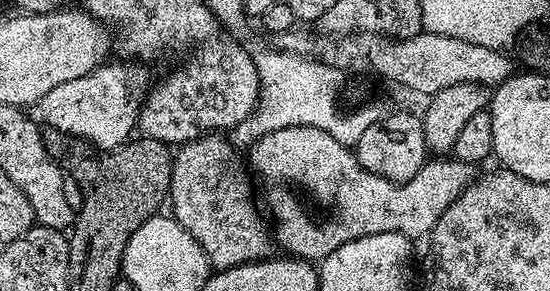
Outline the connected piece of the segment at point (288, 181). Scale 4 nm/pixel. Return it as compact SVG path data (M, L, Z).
M311 126L280 128L271 134L261 135L257 140L259 142L250 150L250 158L266 185L273 237L279 247L287 249L285 251L289 255L306 260L327 258L336 252L336 248L340 248L340 244L360 240L360 236L376 236L376 232L396 232L411 240L417 240L421 234L422 237L429 235L436 220L444 216L444 212L462 195L472 178L471 167L449 157L438 156L427 161L420 172L412 176L412 180L393 182L368 172L351 147L338 143L336 136Z

